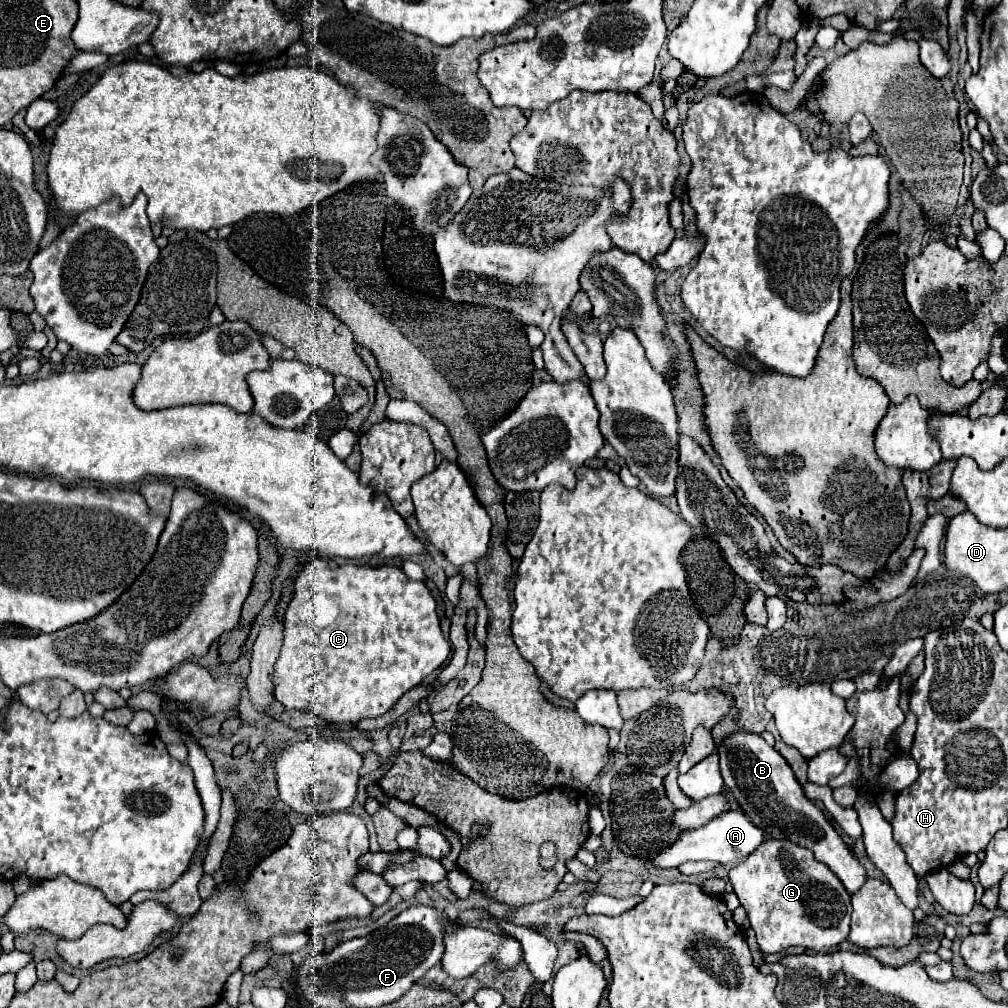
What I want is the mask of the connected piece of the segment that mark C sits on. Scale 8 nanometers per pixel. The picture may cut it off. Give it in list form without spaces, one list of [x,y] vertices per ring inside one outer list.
[[[315,558],[305,564],[305,568],[299,572],[299,576],[293,582],[293,598],[285,610],[285,630],[283,630],[283,648],[279,652],[279,658],[275,662],[275,674],[273,674],[273,684],[275,684],[275,698],[287,708],[295,710],[309,710],[313,714],[323,716],[331,724],[355,724],[361,718],[371,718],[371,716],[381,716],[387,710],[393,708],[393,704],[411,688],[415,688],[425,676],[429,676],[433,670],[437,670],[447,658],[449,658],[451,646],[443,638],[443,632],[439,628],[439,618],[435,612],[435,600],[427,586],[423,582],[415,582],[407,578],[401,568],[397,566],[355,566],[355,564],[341,564],[335,570],[329,568],[327,560]]]

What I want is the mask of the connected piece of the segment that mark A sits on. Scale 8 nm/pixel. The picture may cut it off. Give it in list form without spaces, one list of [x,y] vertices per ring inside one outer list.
[[[733,810],[733,812],[725,812],[723,816],[717,816],[715,820],[711,820],[701,828],[695,828],[691,832],[687,830],[675,844],[671,844],[671,848],[665,848],[657,856],[653,856],[651,862],[661,868],[677,868],[679,864],[685,864],[689,860],[693,862],[713,860],[721,864],[733,864],[735,860],[753,854],[763,842],[765,842],[765,832],[759,826],[755,826],[743,812]]]

